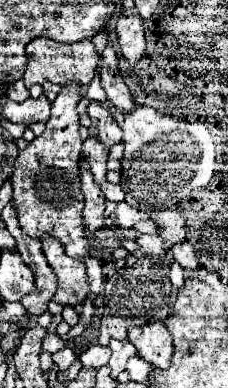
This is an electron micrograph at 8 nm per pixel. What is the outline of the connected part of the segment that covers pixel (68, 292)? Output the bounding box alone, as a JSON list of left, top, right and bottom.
[41,236,89,306]

